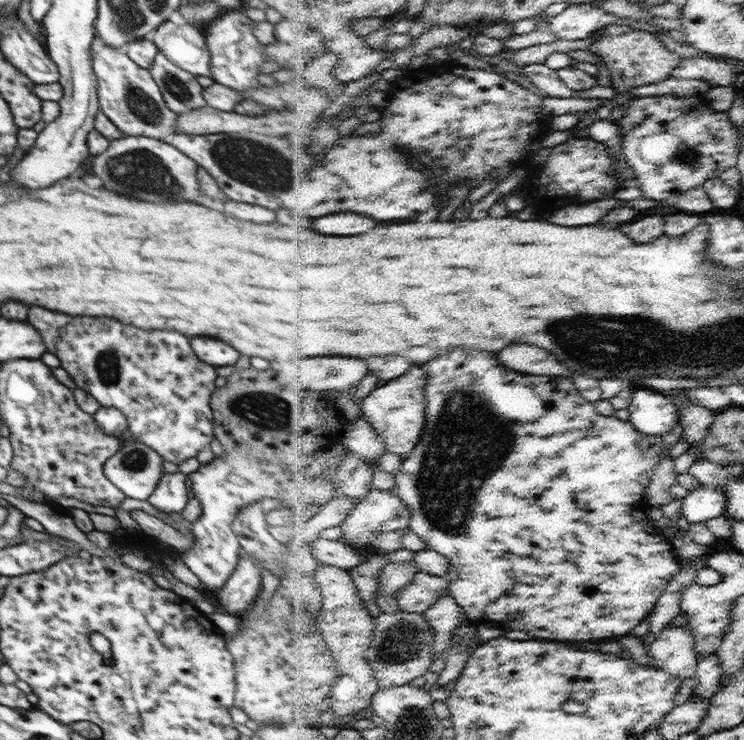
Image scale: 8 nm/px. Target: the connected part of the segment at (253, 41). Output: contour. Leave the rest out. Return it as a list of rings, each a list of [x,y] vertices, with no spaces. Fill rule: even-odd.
[[[244,9],[226,10],[206,23],[204,33],[211,56],[210,72],[215,83],[222,84],[236,92],[249,92],[261,86],[258,83],[260,66],[264,64],[264,45],[252,33],[253,21],[244,14]]]

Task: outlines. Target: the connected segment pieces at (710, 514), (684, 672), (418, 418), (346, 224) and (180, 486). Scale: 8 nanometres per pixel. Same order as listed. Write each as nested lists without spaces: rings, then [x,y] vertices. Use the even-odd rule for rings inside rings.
[[[701,484],[682,501],[682,514],[691,524],[726,516],[728,510],[728,493],[720,485]]]
[[[690,625],[666,627],[651,646],[656,668],[682,679],[697,675],[701,657],[696,647],[696,633]]]
[[[414,366],[403,377],[389,381],[376,388],[363,401],[363,414],[388,442],[387,452],[407,458],[422,442],[428,424],[428,399],[426,390],[430,382],[430,371],[426,366]]]
[[[330,214],[328,218],[318,218],[314,228],[324,234],[334,236],[356,236],[378,226],[378,220],[364,214]]]
[[[164,472],[155,491],[147,498],[156,509],[166,513],[180,513],[192,497],[186,489],[187,474]]]

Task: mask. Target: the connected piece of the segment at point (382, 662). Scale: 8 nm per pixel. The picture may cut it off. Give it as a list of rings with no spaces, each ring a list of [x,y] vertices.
[[[383,612],[378,618],[378,631],[372,647],[367,651],[367,658],[372,662],[380,680],[381,689],[405,686],[423,677],[434,666],[436,633],[426,619],[425,612],[393,613]]]

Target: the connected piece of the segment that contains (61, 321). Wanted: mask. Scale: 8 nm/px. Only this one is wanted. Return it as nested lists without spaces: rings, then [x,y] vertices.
[[[30,308],[28,312],[28,322],[32,322],[32,326],[42,334],[42,340],[46,345],[48,352],[56,355],[60,359],[60,367],[64,368],[68,374],[74,378],[74,382],[78,388],[90,392],[90,394],[102,405],[117,408],[124,413],[128,421],[128,429],[132,432],[135,440],[141,444],[154,450],[162,459],[173,462],[177,466],[184,462],[187,458],[194,458],[198,453],[206,447],[210,447],[212,439],[215,438],[213,433],[213,412],[210,408],[210,398],[212,392],[216,389],[214,380],[218,378],[216,367],[202,362],[190,348],[190,340],[188,336],[180,334],[180,332],[168,332],[168,330],[140,330],[136,326],[122,326],[115,319],[107,317],[94,318],[90,316],[76,316],[76,324],[74,324],[74,316],[68,314],[60,314],[60,312],[52,312],[52,310],[44,310],[44,308]]]

